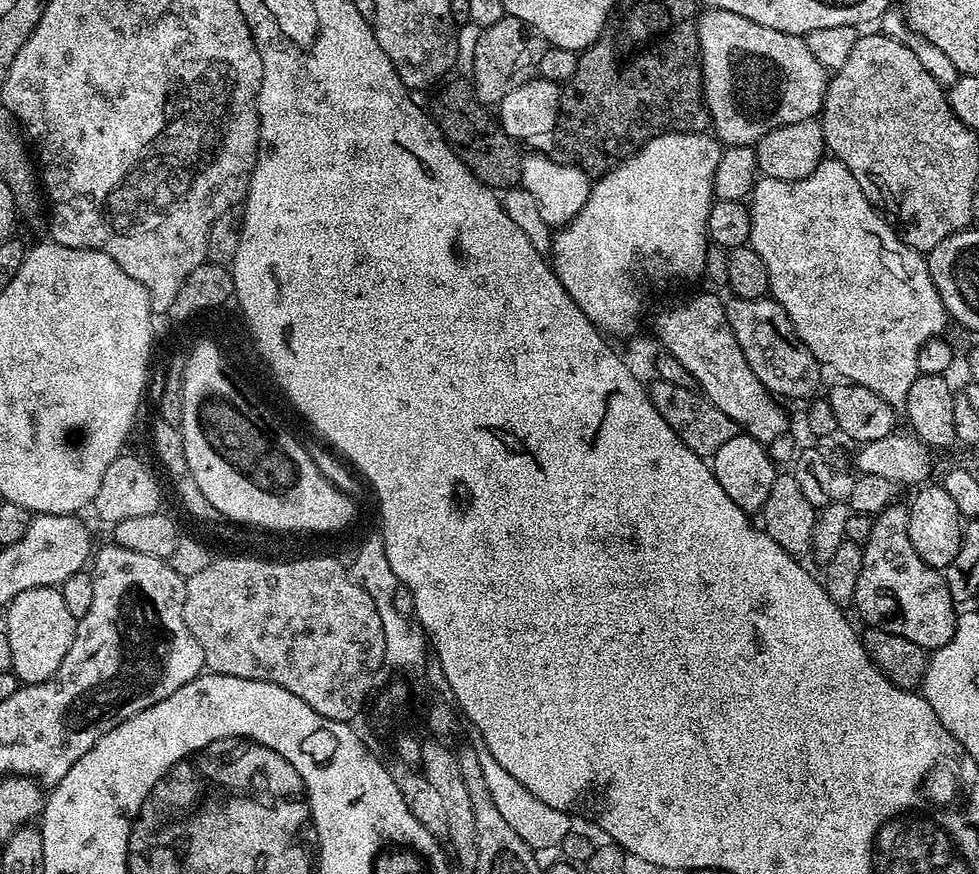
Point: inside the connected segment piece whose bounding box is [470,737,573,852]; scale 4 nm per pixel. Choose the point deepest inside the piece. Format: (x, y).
(540, 826)

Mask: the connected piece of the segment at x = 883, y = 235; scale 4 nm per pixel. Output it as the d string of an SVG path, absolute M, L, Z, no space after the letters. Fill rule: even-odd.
M835 158L821 160L819 166L806 178L779 180L766 176L757 179L750 197L748 213L750 214L750 247L758 254L758 258L762 258L766 266L768 292L771 299L776 300L782 306L782 310L786 310L794 330L798 330L798 338L806 342L810 354L814 354L816 361L825 369L833 368L840 375L837 377L858 386L866 386L866 390L874 390L878 398L886 398L886 402L890 402L892 408L903 409L906 394L910 394L910 386L914 386L916 377L920 375L918 350L922 350L927 340L943 337L944 327L950 324L946 306L930 278L927 259L900 239L900 233L889 223L883 211L871 204L866 194L862 194L862 186L858 186L854 174L850 174L850 170L846 170L844 163Z

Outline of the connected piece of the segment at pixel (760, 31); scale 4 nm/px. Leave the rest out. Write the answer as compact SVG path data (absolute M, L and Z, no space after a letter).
M704 8L696 21L696 33L700 43L700 79L702 81L704 105L708 108L711 131L721 145L746 146L751 144L755 146L762 137L770 134L770 130L774 130L778 126L790 126L790 122L802 122L819 117L824 107L824 95L828 89L830 73L827 68L822 66L822 62L818 62L818 58L814 58L814 54L810 54L810 46L806 46L803 36L786 34L782 30L770 30L770 26L758 26L758 22L750 22L750 18L730 14L730 10L722 10L721 8Z

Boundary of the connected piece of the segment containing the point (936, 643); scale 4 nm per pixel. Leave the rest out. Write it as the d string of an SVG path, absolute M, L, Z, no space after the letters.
M900 503L887 504L881 512L876 513L872 521L870 538L862 546L862 574L858 574L858 586L854 590L854 608L860 611L865 625L910 638L910 642L922 646L925 650L935 650L946 646L946 642L954 638L958 608L950 598L950 590L946 590L943 571L931 568L926 562L922 562L922 558L918 558L918 550L914 550L914 542L910 542L908 537L908 504Z

